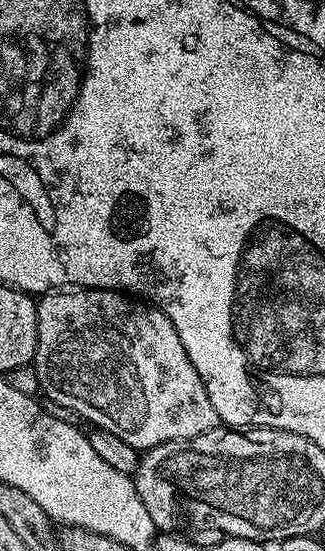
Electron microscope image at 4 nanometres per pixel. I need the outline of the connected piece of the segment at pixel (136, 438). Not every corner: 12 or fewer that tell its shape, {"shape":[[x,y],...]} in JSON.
{"shape":[[109,288],[37,301],[50,402],[133,448],[220,421],[176,326]]}

